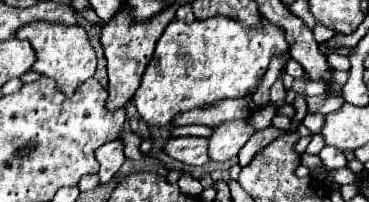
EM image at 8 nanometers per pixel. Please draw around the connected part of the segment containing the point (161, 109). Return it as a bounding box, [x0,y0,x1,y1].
[132,17,286,125]

